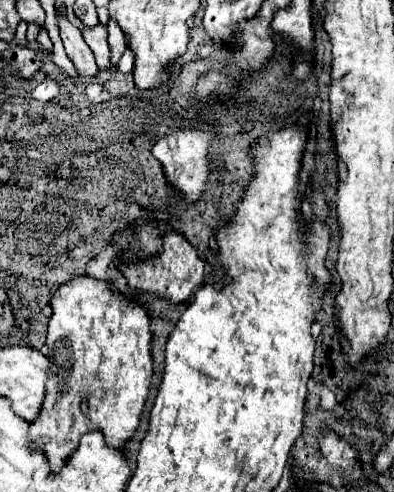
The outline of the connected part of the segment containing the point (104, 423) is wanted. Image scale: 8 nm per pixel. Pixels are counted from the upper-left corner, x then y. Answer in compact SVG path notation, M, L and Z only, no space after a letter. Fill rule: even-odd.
M76 275L68 283L60 285L52 301L52 317L48 321L46 345L50 347L50 371L46 383L46 399L40 417L32 423L30 439L36 447L44 449L50 459L52 469L60 469L70 453L78 447L78 439L88 431L102 431L108 445L120 449L128 439L132 439L138 429L142 407L148 397L150 377L152 377L152 357L150 357L150 315L148 311L122 295L120 291L110 289L102 279L90 275ZM80 401L88 401L88 415L80 411Z

